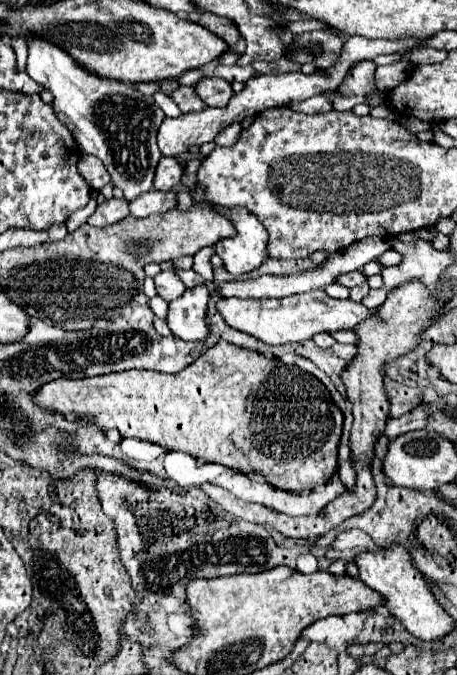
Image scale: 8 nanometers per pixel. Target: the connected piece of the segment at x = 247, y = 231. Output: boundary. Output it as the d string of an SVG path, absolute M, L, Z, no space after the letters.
M219 208L217 212L227 216L235 224L235 230L237 230L233 238L225 238L215 244L215 254L223 260L223 268L233 278L245 272L257 270L261 262L265 262L267 258L269 236L263 224L245 208L239 208L239 210Z

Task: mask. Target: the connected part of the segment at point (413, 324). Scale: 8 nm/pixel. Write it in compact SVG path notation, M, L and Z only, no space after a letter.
M409 282L401 288L395 288L387 294L387 300L383 302L383 306L377 310L377 314L365 322L361 322L361 326L355 330L357 336L359 336L359 352L355 356L355 360L347 366L347 370L343 372L343 382L347 386L347 398L349 402L353 404L353 416L355 416L355 422L353 422L353 428L351 428L351 440L349 440L349 450L351 450L351 462L357 464L357 462L363 462L367 468L371 468L371 460L375 456L375 442L377 438L383 434L385 430L385 424L387 424L387 412L389 412L389 400L385 396L385 390L383 390L383 372L381 372L381 366L383 362L389 362L389 360L395 360L397 356L401 354L407 354L409 350L413 350L419 342L419 336L421 332L431 326L435 320L435 312L437 312L437 290L435 288L425 288L421 282Z

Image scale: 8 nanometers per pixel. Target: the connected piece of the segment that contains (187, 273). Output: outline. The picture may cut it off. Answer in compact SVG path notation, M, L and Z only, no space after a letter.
M171 262L167 264L167 268L171 268L171 270L175 270L177 272L177 276L181 278L181 282L187 286L187 288L195 288L195 286L199 286L201 282L203 282L203 278L199 276L199 274L195 274L193 270L181 270L181 268L177 268L177 266L173 266Z

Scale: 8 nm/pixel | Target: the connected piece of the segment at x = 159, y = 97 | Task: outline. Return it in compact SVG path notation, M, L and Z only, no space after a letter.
M157 90L157 92L153 94L153 98L155 98L155 102L163 108L163 112L165 112L167 116L171 116L171 118L177 118L177 116L179 116L179 106L177 106L169 96L165 96L161 90Z

